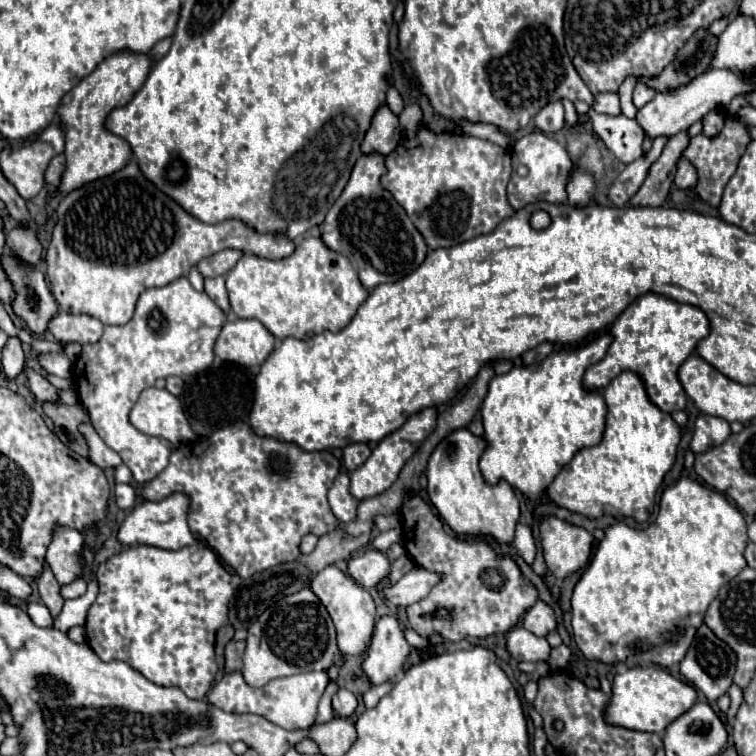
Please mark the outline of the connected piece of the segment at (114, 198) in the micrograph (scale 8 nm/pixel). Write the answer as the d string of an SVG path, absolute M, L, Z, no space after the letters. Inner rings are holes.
M131 159L121 171L85 183L83 187L67 193L57 207L57 223L47 247L47 279L61 311L85 313L97 317L105 325L125 325L135 311L135 303L145 289L163 287L189 269L221 249L239 249L265 259L283 259L295 251L295 243L285 233L259 233L239 219L227 219L217 225L203 223L191 217L177 201L157 189Z

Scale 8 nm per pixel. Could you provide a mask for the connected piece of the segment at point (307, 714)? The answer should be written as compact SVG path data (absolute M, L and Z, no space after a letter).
M233 671L233 673L227 673L219 683L211 687L211 691L207 693L207 699L211 705L227 713L257 713L283 729L295 731L295 729L307 729L313 725L317 715L317 705L327 683L329 683L327 671L309 671L309 673L297 673L283 679L273 679L267 685L253 689L245 683L241 671Z

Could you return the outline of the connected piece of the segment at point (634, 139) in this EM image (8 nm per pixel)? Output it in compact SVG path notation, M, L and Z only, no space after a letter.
M591 111L589 117L595 133L623 163L631 163L643 155L643 129L635 119L627 119L625 115L601 115L595 111Z

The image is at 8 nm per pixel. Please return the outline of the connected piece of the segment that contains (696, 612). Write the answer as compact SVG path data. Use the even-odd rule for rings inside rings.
M681 477L663 491L659 505L657 521L647 529L633 529L623 521L607 527L591 563L573 589L573 639L591 661L619 661L627 667L677 665L685 657L697 629L703 625L709 603L717 597L719 589L747 565L743 557L749 545L745 517L723 493L691 477Z

